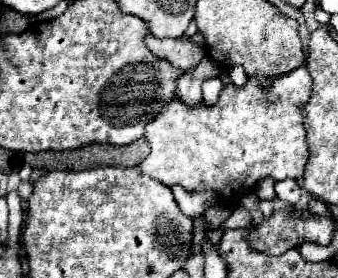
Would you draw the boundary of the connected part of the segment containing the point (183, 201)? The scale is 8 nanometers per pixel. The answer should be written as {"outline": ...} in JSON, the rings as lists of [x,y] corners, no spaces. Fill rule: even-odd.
{"outline":[[[174,187],[174,197],[182,213],[188,217],[198,217],[208,207],[218,205],[218,193],[190,193],[182,187]]]}

